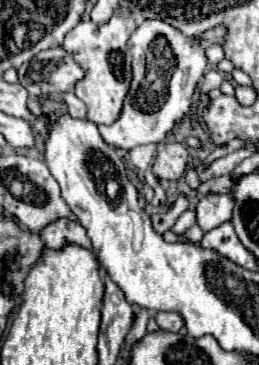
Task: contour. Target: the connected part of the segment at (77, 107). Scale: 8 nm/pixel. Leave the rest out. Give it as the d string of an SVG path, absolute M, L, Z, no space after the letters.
M72 91L62 93L60 99L66 103L70 117L74 117L74 119L84 119L84 117L86 117L86 105L84 105Z

